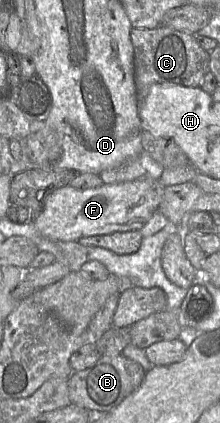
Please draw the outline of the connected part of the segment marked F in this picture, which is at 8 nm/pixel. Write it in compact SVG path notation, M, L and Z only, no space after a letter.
M149 178L84 190L64 186L46 196L43 210L33 224L43 236L59 241L78 242L81 237L140 230L157 211L164 187Z

